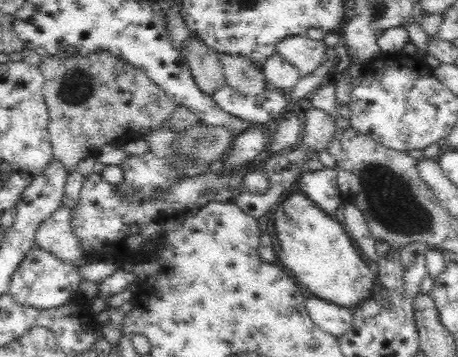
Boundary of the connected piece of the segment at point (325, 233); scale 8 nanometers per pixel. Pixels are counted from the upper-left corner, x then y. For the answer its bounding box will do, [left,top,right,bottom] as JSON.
[273,192,373,309]

